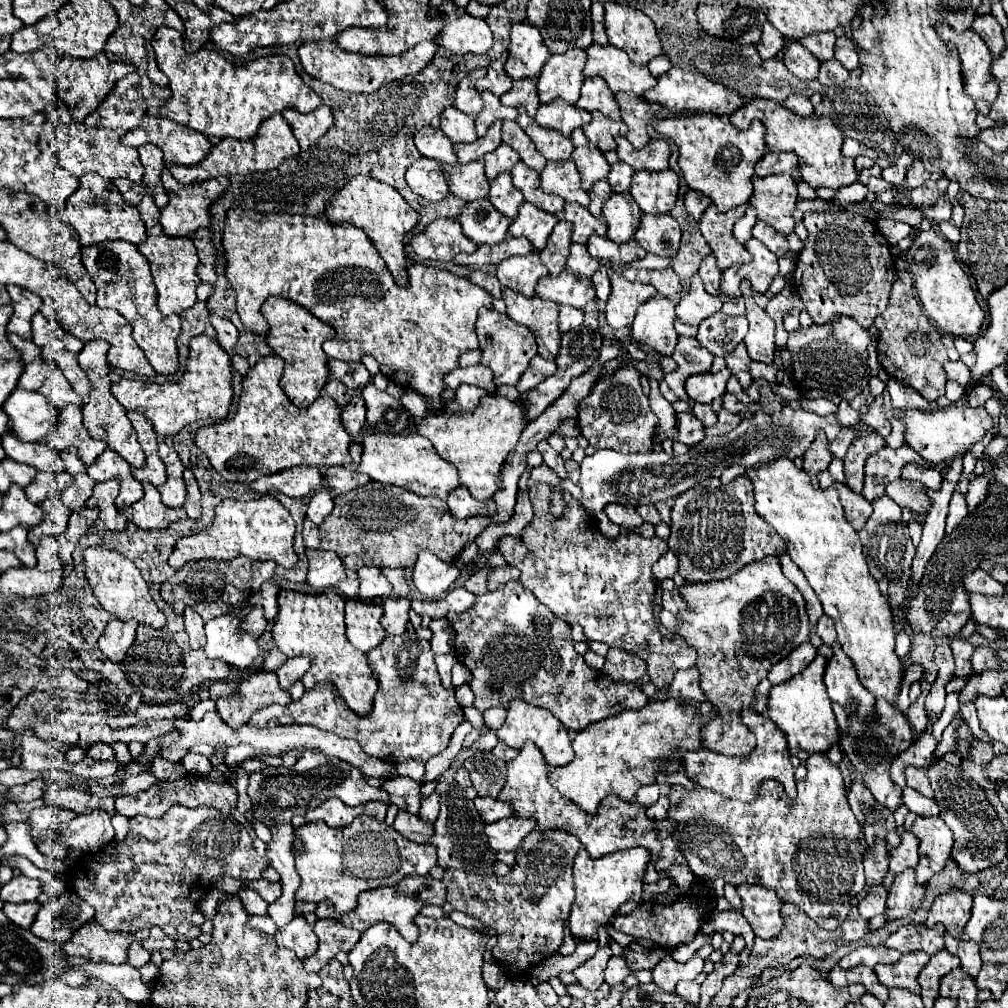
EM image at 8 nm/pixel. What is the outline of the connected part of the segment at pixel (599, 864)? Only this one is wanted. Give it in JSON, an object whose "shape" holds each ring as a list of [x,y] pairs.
{"shape":[[[579,848],[573,864],[575,902],[571,906],[571,916],[569,916],[569,928],[575,938],[595,940],[597,928],[609,924],[611,916],[623,902],[641,900],[643,876],[649,864],[649,856],[651,852],[647,848],[629,848],[629,850],[617,850],[601,858],[591,858],[585,848]]]}

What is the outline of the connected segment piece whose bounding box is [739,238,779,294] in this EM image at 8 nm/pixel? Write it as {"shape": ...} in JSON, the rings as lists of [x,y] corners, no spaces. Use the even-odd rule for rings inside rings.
{"shape":[[[755,238],[745,242],[745,248],[753,254],[753,260],[749,264],[741,264],[739,266],[739,278],[747,278],[753,284],[753,290],[763,294],[767,292],[769,284],[773,282],[773,278],[779,274],[779,264],[777,264],[777,256],[773,256],[765,246],[761,246],[761,242],[757,242]]]}

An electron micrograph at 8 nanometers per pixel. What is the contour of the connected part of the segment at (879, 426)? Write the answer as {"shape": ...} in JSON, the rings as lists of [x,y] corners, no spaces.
{"shape":[[[875,398],[875,400],[873,400],[869,412],[863,416],[861,424],[857,426],[859,430],[865,428],[865,430],[875,430],[875,432],[879,432],[881,436],[889,436],[891,424],[889,424],[889,420],[887,420],[887,416],[885,416],[881,404],[883,404],[883,398]]]}

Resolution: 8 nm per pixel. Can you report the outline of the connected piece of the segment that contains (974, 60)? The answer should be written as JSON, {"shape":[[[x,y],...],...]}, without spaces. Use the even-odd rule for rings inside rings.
{"shape":[[[937,22],[937,34],[943,40],[953,40],[953,44],[959,50],[961,72],[965,78],[965,94],[975,102],[993,102],[993,98],[997,98],[999,82],[991,74],[993,56],[981,40],[981,36],[973,30],[955,32],[949,26],[945,26],[945,22]]]}

